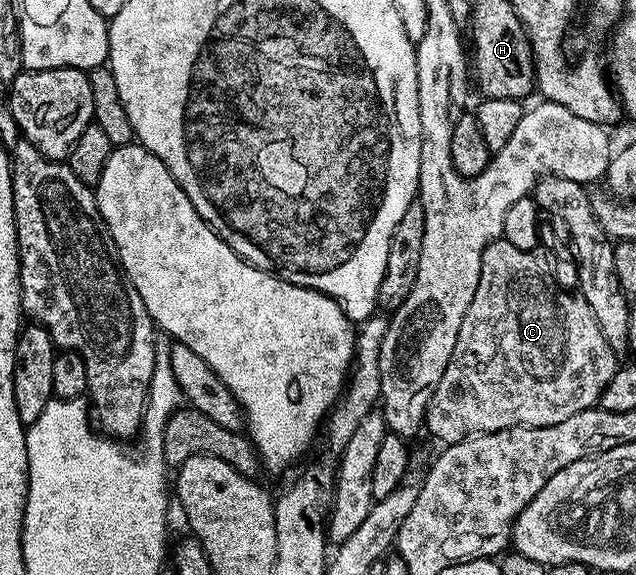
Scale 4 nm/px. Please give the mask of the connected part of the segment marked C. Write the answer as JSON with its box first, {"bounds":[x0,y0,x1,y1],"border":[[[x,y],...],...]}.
{"bounds":[425,239,617,445],"border":[[[505,239],[494,240],[489,246],[485,246],[483,257],[481,258],[481,278],[477,282],[477,294],[473,294],[473,302],[469,302],[469,310],[465,310],[465,322],[461,322],[461,330],[457,334],[457,346],[453,350],[453,358],[449,358],[449,366],[445,366],[445,374],[441,374],[441,382],[437,382],[437,390],[433,390],[433,398],[429,398],[429,406],[427,407],[427,418],[425,421],[426,431],[431,431],[437,439],[443,440],[444,445],[456,444],[470,436],[480,436],[482,432],[496,432],[497,430],[505,430],[506,428],[540,428],[541,426],[557,426],[557,422],[565,422],[565,418],[573,418],[573,414],[581,414],[581,410],[586,408],[594,408],[598,405],[599,395],[605,390],[605,386],[609,382],[609,378],[613,378],[617,367],[617,357],[615,351],[609,346],[609,342],[605,342],[605,334],[601,334],[601,326],[597,326],[597,318],[593,318],[593,310],[589,310],[589,302],[585,302],[583,297],[574,291],[562,292],[555,285],[553,277],[547,273],[547,268],[543,265],[543,260],[538,256],[538,251],[517,250],[517,246],[513,246],[513,242]]]}

